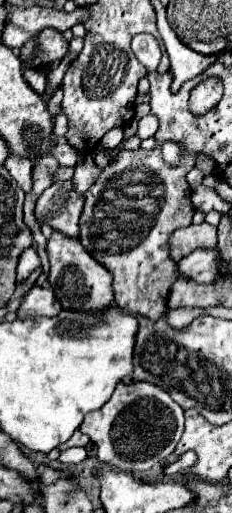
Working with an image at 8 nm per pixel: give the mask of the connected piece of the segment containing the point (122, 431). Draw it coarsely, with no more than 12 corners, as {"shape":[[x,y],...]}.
{"shape":[[118,383],[80,431],[96,457],[138,473],[162,463],[184,411],[158,385]]}

